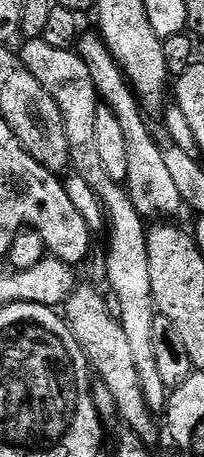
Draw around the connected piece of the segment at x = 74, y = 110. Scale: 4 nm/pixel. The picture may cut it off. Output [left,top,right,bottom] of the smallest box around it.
[20,39,168,413]

